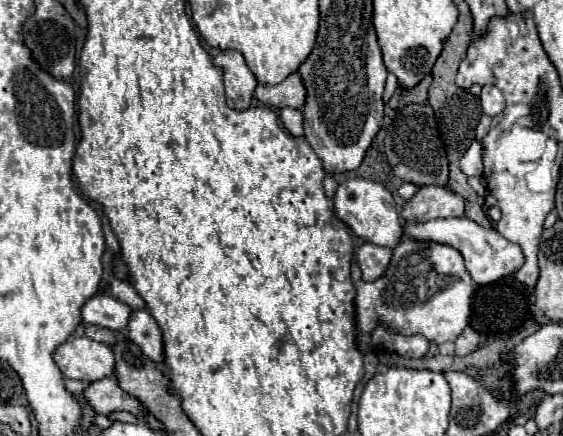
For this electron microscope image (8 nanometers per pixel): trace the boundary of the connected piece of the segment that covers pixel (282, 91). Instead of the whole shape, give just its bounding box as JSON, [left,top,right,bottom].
[254,74,304,108]

